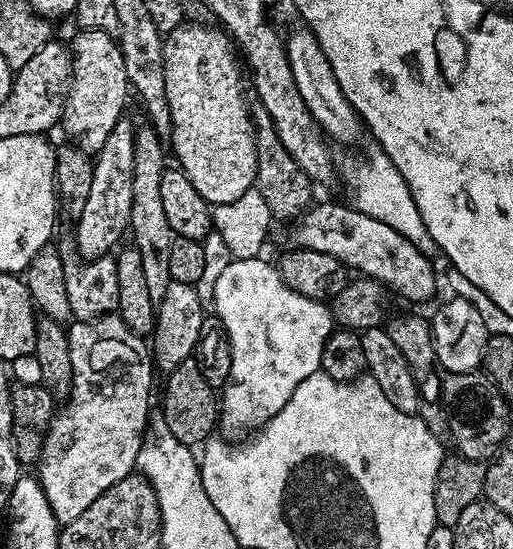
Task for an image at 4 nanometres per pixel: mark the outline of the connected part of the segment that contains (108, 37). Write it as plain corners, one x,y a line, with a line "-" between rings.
82,29
74,32
71,40
73,54
73,79
69,86
69,97
65,100
63,129
72,144
83,152
96,155
107,137
126,112
125,100
131,97
131,86
127,79
127,67
123,67
120,44
112,33

